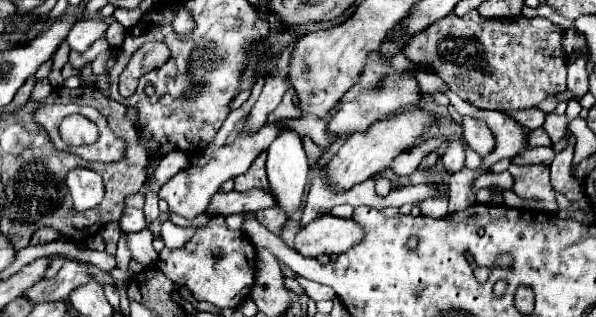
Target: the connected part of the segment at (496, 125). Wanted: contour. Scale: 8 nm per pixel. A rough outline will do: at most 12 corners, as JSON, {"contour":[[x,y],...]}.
{"contour":[[454,92],[450,104],[462,116],[484,120],[498,148],[484,158],[492,166],[528,148],[530,130],[500,110],[480,110]]}

